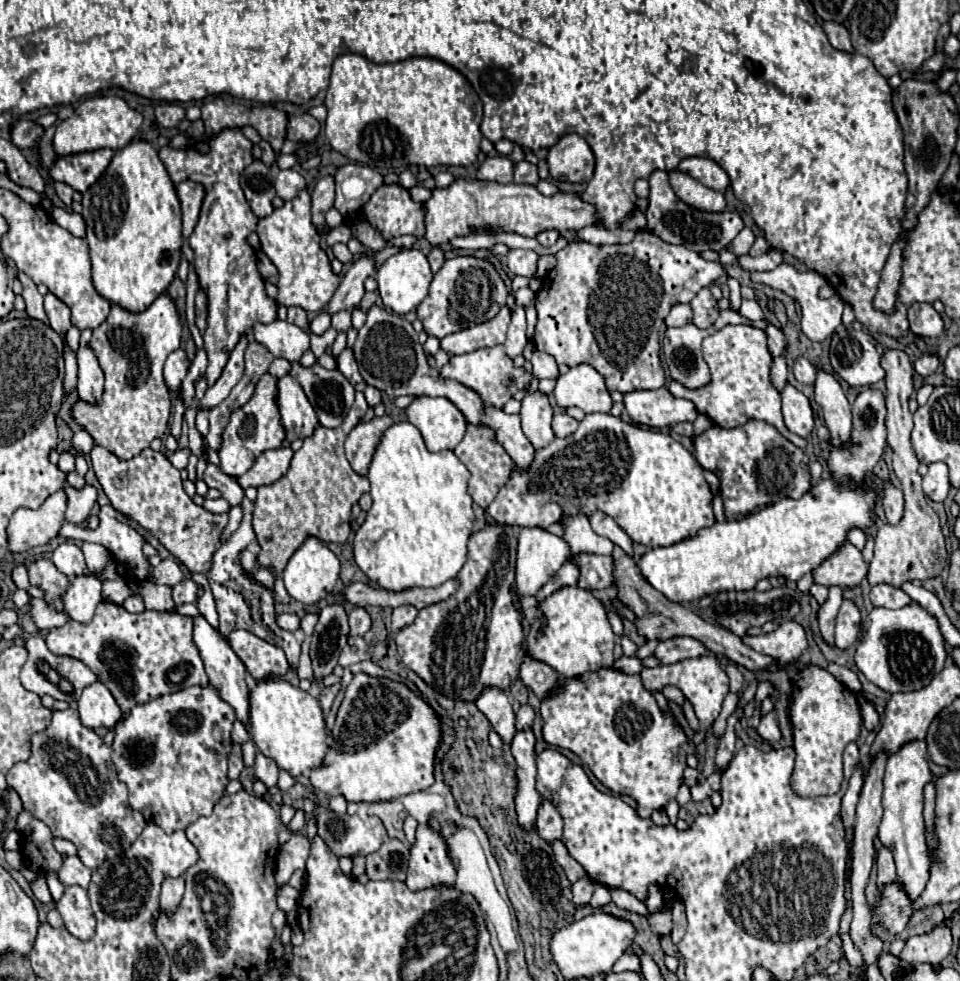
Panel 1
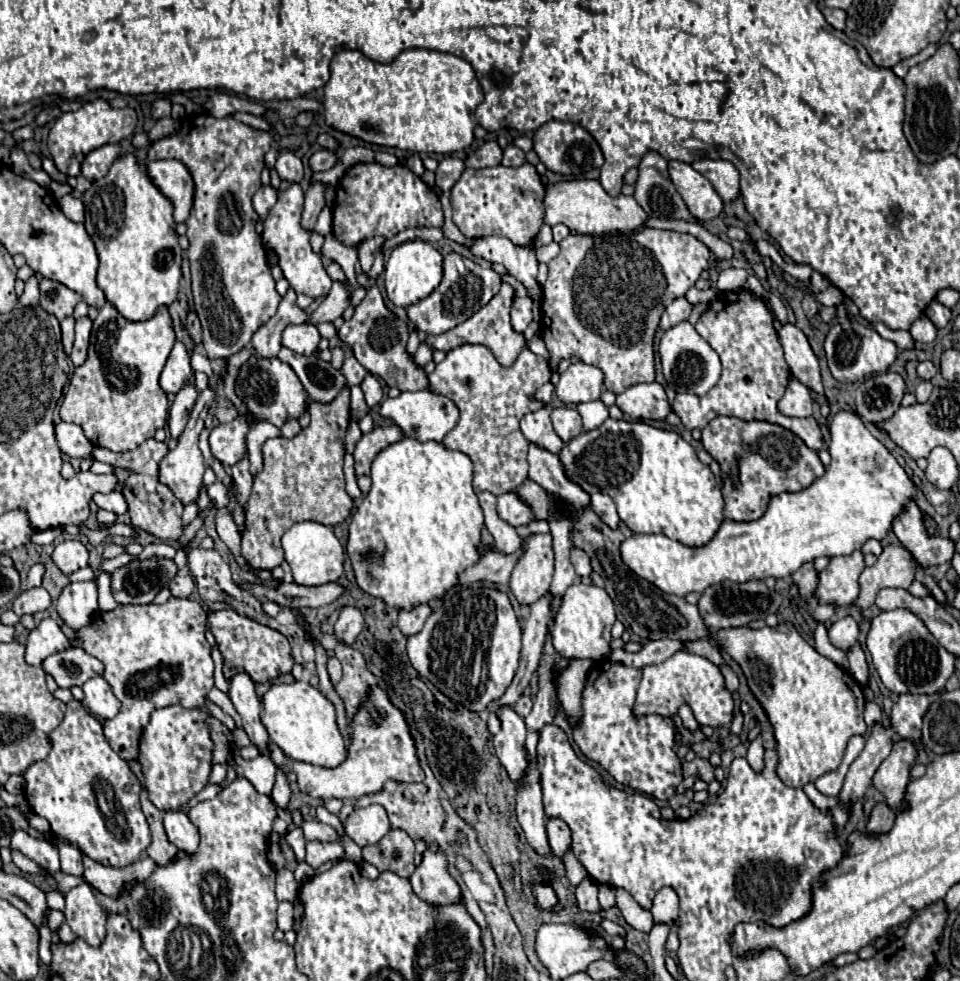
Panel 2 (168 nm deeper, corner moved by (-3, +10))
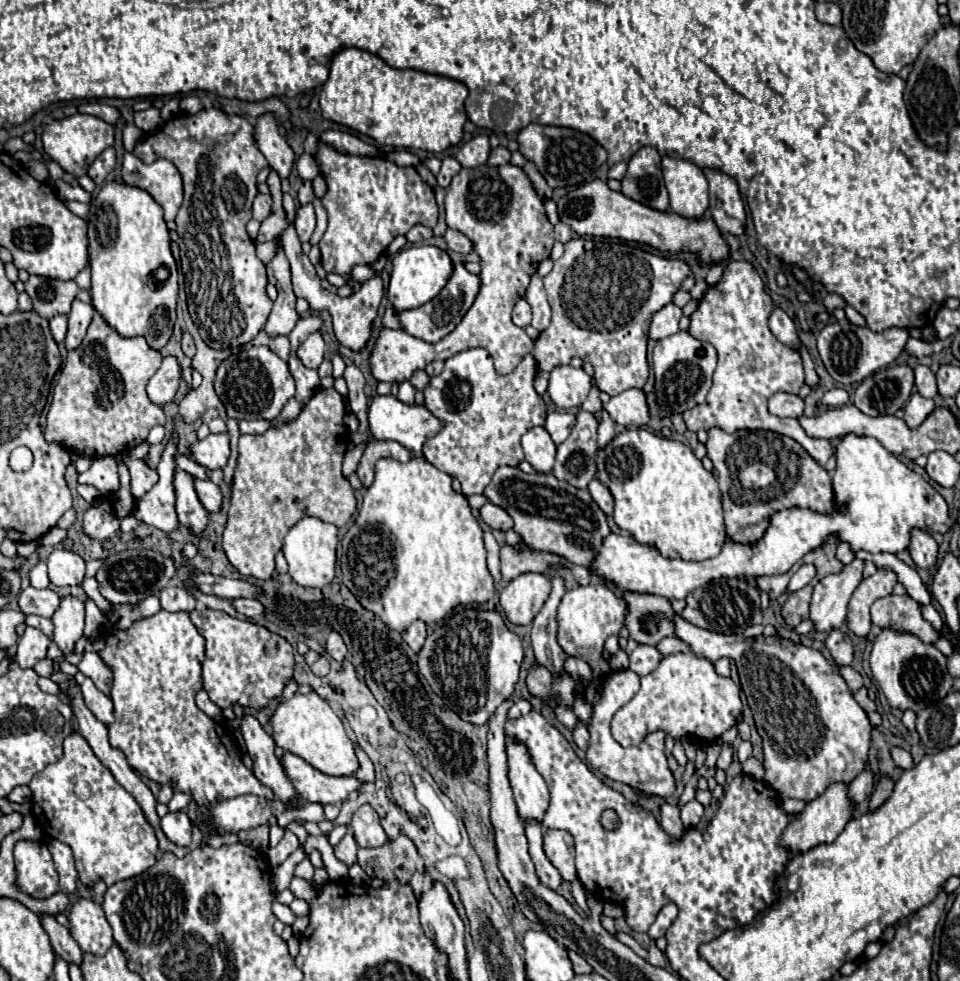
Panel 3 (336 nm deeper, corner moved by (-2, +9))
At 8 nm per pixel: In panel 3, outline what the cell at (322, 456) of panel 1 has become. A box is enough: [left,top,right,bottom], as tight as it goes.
[223,387,357,579]

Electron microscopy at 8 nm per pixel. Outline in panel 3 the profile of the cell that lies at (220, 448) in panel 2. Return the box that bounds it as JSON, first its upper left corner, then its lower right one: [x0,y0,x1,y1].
[191,433,229,469]

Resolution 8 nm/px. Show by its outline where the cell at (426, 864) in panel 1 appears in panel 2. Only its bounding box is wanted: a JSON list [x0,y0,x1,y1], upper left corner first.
[410,850,460,908]

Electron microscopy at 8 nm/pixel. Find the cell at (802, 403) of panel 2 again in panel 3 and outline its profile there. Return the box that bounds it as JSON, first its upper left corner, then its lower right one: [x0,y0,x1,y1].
[769,393,805,417]

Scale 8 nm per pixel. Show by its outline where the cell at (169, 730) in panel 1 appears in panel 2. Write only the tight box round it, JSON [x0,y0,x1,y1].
[140,706,212,812]

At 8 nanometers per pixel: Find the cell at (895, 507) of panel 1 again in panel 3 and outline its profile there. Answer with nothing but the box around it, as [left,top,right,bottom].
[909,527,939,569]

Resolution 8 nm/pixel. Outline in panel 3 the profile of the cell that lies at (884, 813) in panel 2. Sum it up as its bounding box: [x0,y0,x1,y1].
[869,779,895,811]

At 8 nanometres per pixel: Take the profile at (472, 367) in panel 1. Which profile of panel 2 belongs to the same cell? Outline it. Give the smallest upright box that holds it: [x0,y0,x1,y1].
[428,344,550,496]

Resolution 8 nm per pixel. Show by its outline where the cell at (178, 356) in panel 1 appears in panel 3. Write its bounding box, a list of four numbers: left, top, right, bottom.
[147,355,181,405]

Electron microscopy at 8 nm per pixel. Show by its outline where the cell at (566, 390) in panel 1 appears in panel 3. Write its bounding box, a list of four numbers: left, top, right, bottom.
[547,365,593,409]

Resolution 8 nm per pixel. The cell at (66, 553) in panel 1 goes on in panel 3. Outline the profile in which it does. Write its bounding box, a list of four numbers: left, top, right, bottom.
[47,547,85,585]

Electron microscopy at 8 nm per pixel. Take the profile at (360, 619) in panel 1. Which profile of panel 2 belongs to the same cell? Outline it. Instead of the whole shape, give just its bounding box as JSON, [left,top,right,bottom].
[334,606,364,646]

